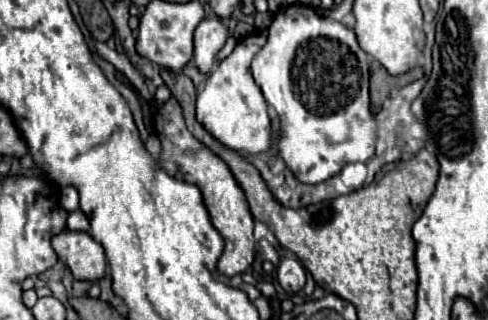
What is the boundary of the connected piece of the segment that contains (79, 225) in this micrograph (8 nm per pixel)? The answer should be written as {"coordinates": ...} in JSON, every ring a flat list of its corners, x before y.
{"coordinates":[[78,209,78,211,72,211,72,213,68,215,66,227,72,229,72,231,88,231,88,229,90,229,90,221,88,221,88,217]]}

